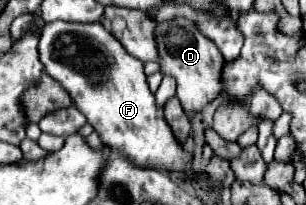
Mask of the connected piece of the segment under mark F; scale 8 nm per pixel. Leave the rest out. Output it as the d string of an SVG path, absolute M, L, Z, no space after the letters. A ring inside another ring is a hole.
M65 21L47 23L39 39L39 57L45 71L67 89L77 109L87 117L87 123L113 153L127 157L137 167L167 173L179 183L203 179L211 185L207 173L187 171L193 153L175 139L169 123L161 115L155 95L149 91L143 61L129 55L99 21L91 25Z

